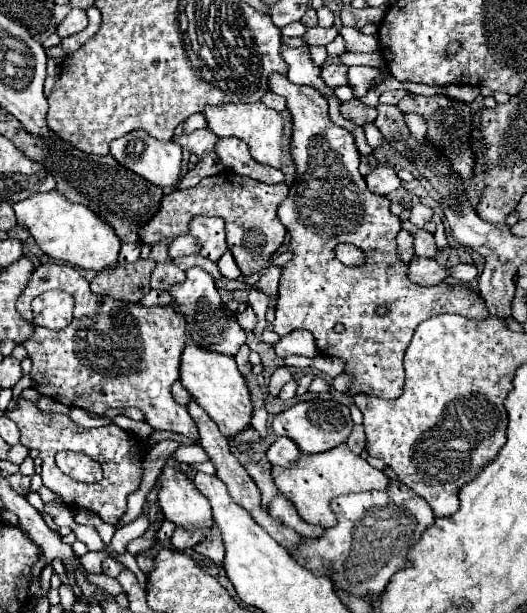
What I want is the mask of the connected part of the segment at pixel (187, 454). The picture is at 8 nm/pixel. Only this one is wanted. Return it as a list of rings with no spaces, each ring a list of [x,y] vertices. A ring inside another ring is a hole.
[[[193,443],[193,445],[179,445],[177,451],[173,453],[173,459],[177,461],[185,461],[185,463],[201,463],[201,461],[207,461],[207,453],[203,451],[203,447],[199,443]]]

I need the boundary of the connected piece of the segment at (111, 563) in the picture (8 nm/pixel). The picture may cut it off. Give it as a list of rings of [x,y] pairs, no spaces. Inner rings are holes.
[[[107,557],[103,561],[103,565],[102,565],[103,573],[109,575],[109,577],[115,577],[115,578],[124,568],[125,566],[122,563],[118,562],[116,559],[111,557]]]

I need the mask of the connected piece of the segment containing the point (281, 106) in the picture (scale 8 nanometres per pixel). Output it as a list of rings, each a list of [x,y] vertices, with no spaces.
[[[267,91],[261,101],[263,101],[267,107],[275,109],[275,111],[285,111],[285,99],[279,97],[279,95],[275,95],[275,93],[271,93],[271,91]]]

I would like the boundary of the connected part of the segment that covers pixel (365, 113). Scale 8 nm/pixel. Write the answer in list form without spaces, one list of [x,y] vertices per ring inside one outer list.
[[[351,99],[341,103],[341,113],[345,119],[351,119],[355,125],[363,125],[365,121],[373,121],[377,111],[373,107],[363,105],[359,99]]]

